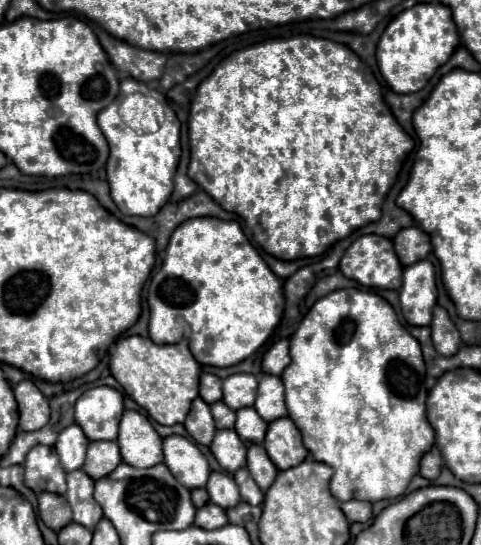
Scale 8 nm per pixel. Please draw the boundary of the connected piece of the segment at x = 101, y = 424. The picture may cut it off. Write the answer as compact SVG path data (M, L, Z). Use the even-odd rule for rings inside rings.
M106 385L88 389L76 401L76 423L90 441L114 441L122 413L122 393Z

